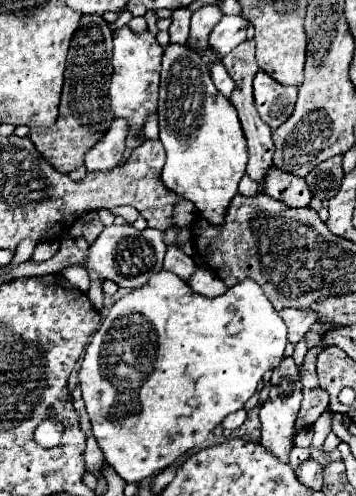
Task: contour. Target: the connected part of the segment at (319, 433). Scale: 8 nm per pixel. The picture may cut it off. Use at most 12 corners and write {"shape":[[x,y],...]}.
{"shape":[[332,411],[322,413],[314,423],[314,441],[310,449],[324,443],[332,431]]}

